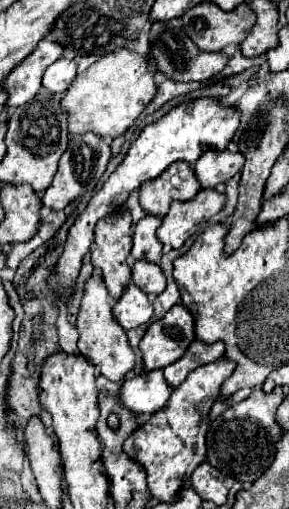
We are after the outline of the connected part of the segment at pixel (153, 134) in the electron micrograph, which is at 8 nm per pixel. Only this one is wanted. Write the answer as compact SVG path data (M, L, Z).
M198 97L198 99L192 99L192 101L184 101L178 107L170 109L158 121L146 125L140 131L140 135L130 143L122 163L106 179L102 189L90 199L88 207L76 217L74 225L68 231L64 253L62 253L60 261L56 263L56 269L50 277L50 287L54 291L58 291L60 285L64 287L64 295L60 297L60 301L64 303L66 297L70 295L70 291L72 291L72 285L74 285L74 281L78 277L78 271L80 271L82 257L90 249L94 227L96 227L98 219L102 219L108 213L120 209L124 205L124 201L128 199L130 191L136 191L144 181L150 181L150 179L158 177L170 163L174 163L174 161L194 163L206 149L224 151L228 147L228 143L232 141L234 133L238 131L238 127L240 127L240 113L236 111L236 107L222 105L218 97Z

